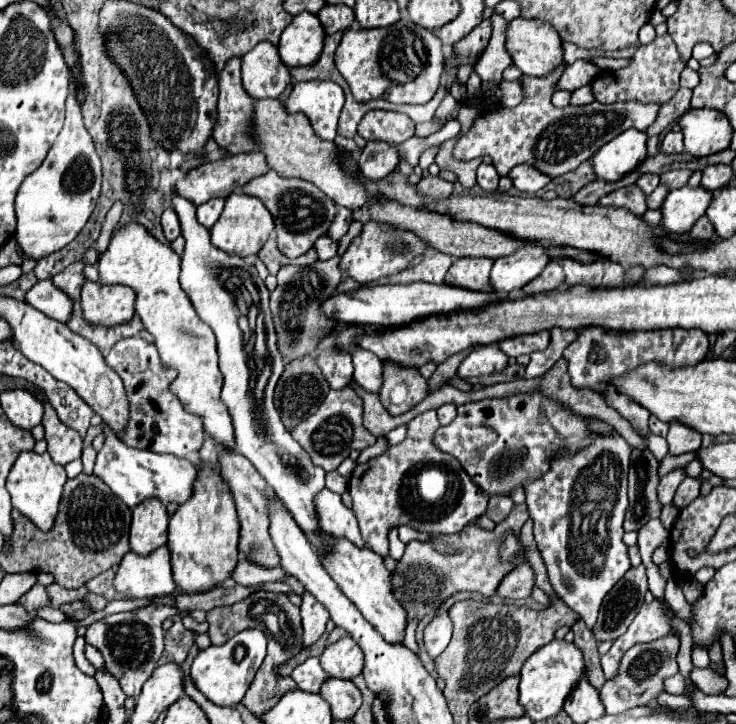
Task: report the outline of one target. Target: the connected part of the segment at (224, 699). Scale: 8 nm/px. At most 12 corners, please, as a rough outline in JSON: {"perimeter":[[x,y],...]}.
{"perimeter":[[246,629],[200,651],[190,677],[220,707],[242,701],[266,657]]}

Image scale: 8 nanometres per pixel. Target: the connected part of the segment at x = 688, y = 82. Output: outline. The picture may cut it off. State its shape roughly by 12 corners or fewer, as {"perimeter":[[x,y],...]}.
{"perimeter":[[690,67],[682,71],[681,87],[694,89],[700,81]]}

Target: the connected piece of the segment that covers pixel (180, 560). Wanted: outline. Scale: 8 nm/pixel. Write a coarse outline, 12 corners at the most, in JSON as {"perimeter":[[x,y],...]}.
{"perimeter":[[200,467],[168,549],[176,587],[204,593],[238,563],[228,485]]}

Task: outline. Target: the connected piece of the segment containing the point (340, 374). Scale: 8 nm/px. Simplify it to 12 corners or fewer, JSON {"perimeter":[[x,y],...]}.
{"perimeter":[[336,347],[320,349],[316,363],[332,389],[350,383],[352,359]]}

